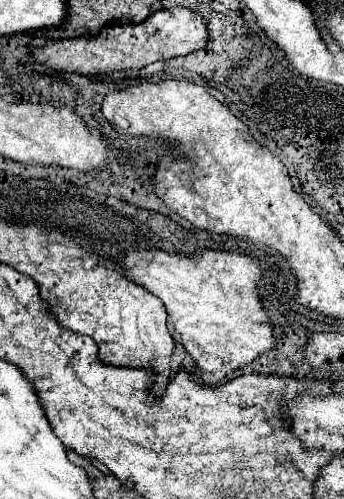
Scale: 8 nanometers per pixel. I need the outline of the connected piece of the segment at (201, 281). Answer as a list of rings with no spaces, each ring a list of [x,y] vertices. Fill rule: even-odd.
[[[138,249],[122,255],[116,261],[130,281],[134,281],[140,287],[146,287],[150,293],[160,297],[166,305],[166,311],[172,319],[174,333],[178,335],[178,343],[184,345],[184,349],[190,353],[194,363],[202,371],[202,379],[207,385],[218,386],[226,377],[236,371],[238,367],[254,361],[258,355],[274,347],[274,335],[272,325],[268,323],[268,313],[262,309],[258,287],[256,283],[262,279],[260,267],[256,261],[252,261],[246,255],[238,253],[224,253],[224,251],[196,251],[190,257],[184,255],[172,255],[162,249]]]

